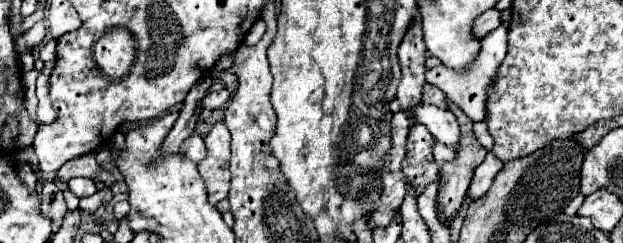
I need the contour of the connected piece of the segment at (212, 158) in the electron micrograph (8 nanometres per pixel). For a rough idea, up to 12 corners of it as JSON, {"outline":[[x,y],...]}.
{"outline":[[225,123],[205,137],[207,155],[197,163],[207,201],[229,193],[229,141]]}

